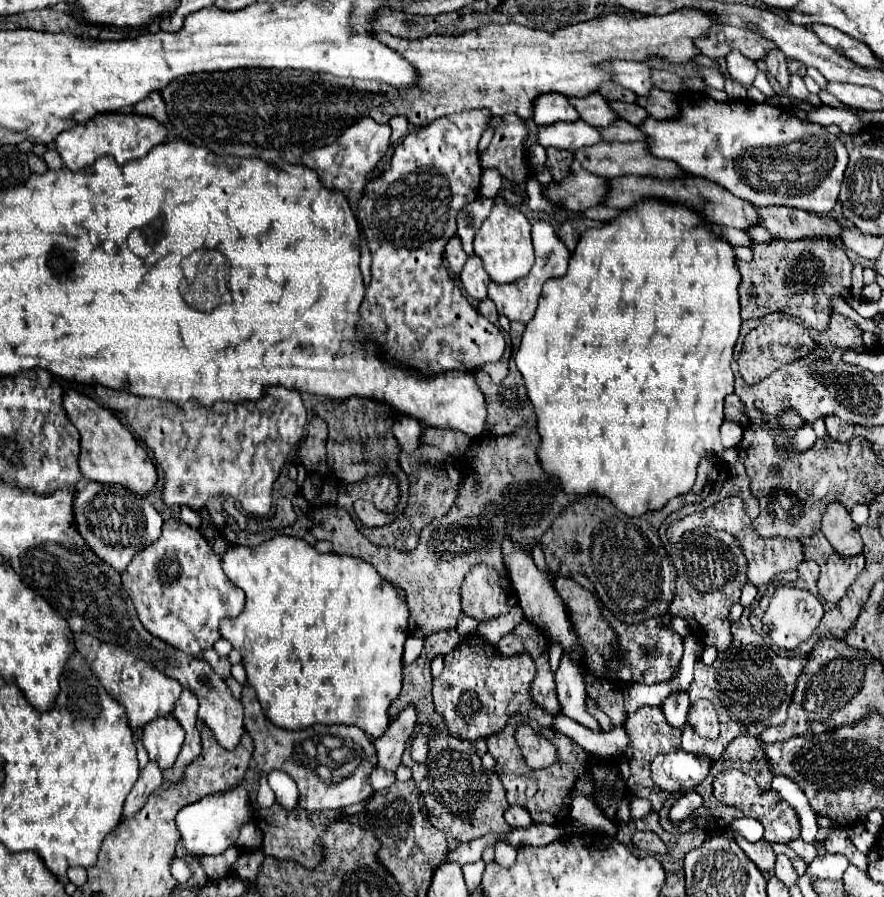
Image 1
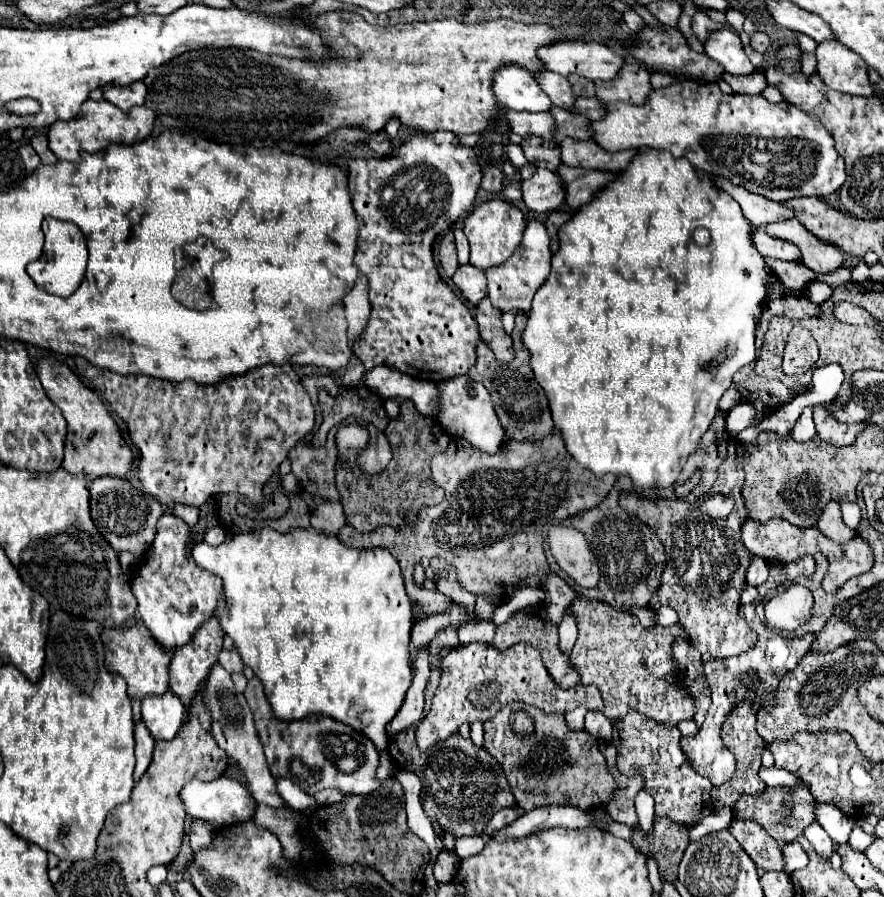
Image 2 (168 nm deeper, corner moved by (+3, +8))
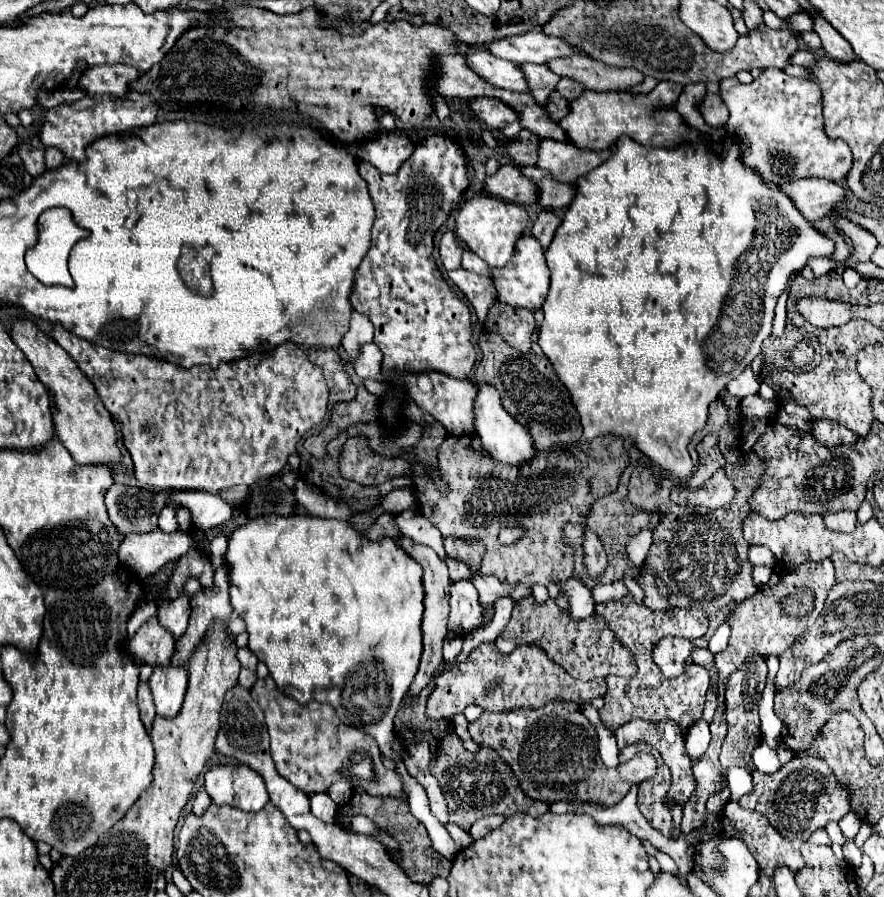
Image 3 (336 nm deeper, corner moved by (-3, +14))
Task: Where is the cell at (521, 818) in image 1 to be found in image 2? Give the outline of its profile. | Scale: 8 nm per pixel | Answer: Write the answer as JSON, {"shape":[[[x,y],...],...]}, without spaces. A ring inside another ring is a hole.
{"shape":[[[516,808],[498,810],[498,812],[492,816],[492,820],[488,822],[488,828],[484,828],[484,834],[482,834],[482,838],[490,838],[490,834],[494,834],[494,832],[498,832],[498,830],[506,828],[506,826],[510,826],[510,824],[512,824],[516,818],[518,818],[518,812],[516,812]]]}

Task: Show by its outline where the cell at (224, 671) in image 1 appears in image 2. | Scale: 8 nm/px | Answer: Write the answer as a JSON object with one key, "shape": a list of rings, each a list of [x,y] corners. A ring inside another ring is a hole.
{"shape":[[[222,650],[218,662],[220,662],[230,674],[244,670],[244,662],[242,662],[242,658],[240,658],[240,654],[238,654],[236,650]]]}

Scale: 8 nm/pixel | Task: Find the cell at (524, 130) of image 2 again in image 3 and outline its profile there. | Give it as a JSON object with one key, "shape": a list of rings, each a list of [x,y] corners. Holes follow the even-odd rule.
{"shape":[[[486,96],[474,98],[470,100],[470,108],[476,112],[480,120],[484,120],[488,128],[502,130],[506,124],[522,122],[520,114],[514,108],[510,108],[506,102],[502,102],[500,98],[486,98]]]}

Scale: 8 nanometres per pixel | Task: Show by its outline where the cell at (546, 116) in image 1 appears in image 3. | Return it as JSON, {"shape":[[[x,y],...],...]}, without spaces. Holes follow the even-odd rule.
{"shape":[[[474,50],[472,54],[466,56],[466,60],[468,66],[492,86],[510,92],[530,92],[530,84],[520,64],[496,58],[486,50]]]}

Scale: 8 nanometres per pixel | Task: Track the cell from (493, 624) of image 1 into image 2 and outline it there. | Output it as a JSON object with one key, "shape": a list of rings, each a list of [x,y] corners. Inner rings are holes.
{"shape":[[[490,622],[488,624],[468,624],[458,630],[458,640],[460,640],[460,644],[468,644],[468,642],[492,644],[494,630],[496,630],[496,626],[492,626]]]}

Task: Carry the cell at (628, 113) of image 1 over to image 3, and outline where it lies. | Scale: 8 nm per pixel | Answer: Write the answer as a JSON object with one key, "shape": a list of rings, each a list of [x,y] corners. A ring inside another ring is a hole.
{"shape":[[[554,92],[552,100],[546,104],[546,110],[550,112],[550,116],[554,116],[554,120],[562,120],[570,112],[570,100],[566,100],[562,94]]]}

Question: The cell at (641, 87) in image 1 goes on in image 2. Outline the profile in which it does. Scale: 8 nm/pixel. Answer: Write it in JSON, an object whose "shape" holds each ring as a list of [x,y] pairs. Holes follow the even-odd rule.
{"shape":[[[566,40],[538,50],[544,68],[562,76],[578,74],[588,80],[610,80],[616,78],[624,60],[622,56],[600,44],[586,40]]]}

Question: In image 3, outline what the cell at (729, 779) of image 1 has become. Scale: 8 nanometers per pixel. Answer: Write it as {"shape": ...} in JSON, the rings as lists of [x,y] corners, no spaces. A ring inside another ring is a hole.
{"shape":[[[792,758],[776,774],[754,772],[752,780],[754,792],[750,796],[742,796],[738,804],[746,810],[762,812],[770,824],[790,840],[808,840],[812,832],[830,820],[838,822],[850,810],[848,792],[834,780],[828,764],[822,764],[822,760]]]}

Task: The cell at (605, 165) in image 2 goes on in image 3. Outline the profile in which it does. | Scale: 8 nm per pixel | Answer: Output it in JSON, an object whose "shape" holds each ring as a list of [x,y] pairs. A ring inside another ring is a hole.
{"shape":[[[544,138],[536,166],[548,170],[560,182],[574,182],[576,178],[598,168],[610,154],[612,150],[580,150],[572,142]]]}

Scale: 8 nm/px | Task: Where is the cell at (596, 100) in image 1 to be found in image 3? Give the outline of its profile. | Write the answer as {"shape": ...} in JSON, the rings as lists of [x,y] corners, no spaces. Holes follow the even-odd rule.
{"shape":[[[522,64],[522,70],[526,72],[526,80],[530,80],[530,94],[540,100],[540,104],[546,104],[552,92],[556,92],[556,84],[562,76],[554,74],[548,66],[542,64]]]}

